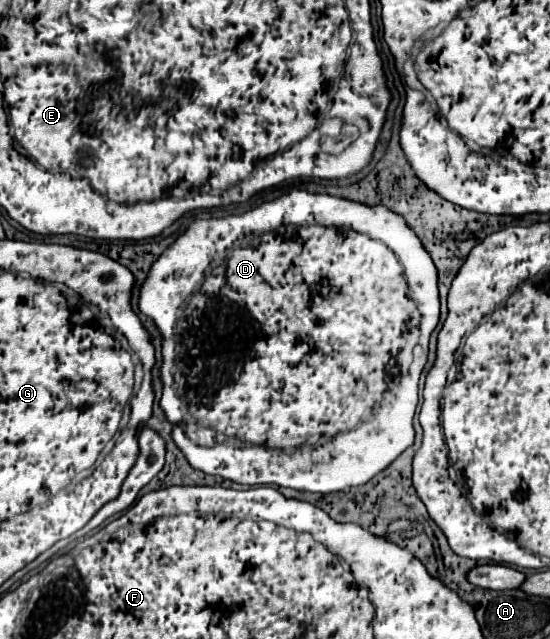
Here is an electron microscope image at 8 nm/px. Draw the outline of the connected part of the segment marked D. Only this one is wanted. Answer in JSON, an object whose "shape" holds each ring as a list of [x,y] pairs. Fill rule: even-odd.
{"shape":[[[291,186],[286,192],[273,200],[263,201],[255,208],[243,213],[228,214],[221,219],[193,221],[191,227],[153,263],[149,277],[141,287],[139,309],[145,315],[149,315],[161,329],[163,338],[163,364],[159,367],[160,380],[163,384],[161,407],[167,419],[173,423],[175,443],[177,447],[181,447],[191,467],[201,469],[207,475],[221,475],[241,485],[279,485],[279,487],[291,487],[297,491],[333,493],[333,491],[343,491],[343,489],[367,483],[373,475],[389,467],[415,441],[413,415],[419,401],[417,383],[427,361],[429,335],[439,321],[437,267],[433,265],[431,255],[423,249],[417,235],[409,231],[409,225],[405,223],[405,219],[383,205],[367,207],[363,203],[353,203],[353,201],[345,201],[345,199],[337,199],[329,195],[313,195],[299,186]],[[293,223],[301,223],[301,225],[321,223],[325,227],[321,225],[301,227]],[[417,343],[423,343],[423,357],[413,355],[413,349],[417,347]]]}

